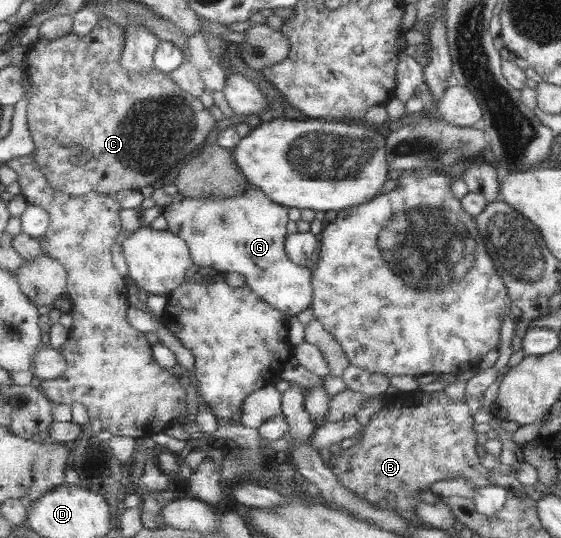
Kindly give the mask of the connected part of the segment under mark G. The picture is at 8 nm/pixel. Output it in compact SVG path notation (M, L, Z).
M248 183L248 189L241 196L234 196L233 198L221 197L199 197L189 198L184 197L180 202L175 201L164 208L164 218L167 220L167 230L173 232L173 234L179 234L181 238L184 238L190 245L194 264L201 268L201 271L219 271L222 273L237 272L245 276L245 284L249 288L253 289L261 298L264 298L271 306L277 308L281 312L290 316L297 316L301 312L305 312L307 308L312 306L314 297L314 288L312 285L312 266L300 267L297 263L294 263L289 258L288 251L286 250L286 241L288 240L289 232L287 232L287 222L289 222L289 208L287 206L280 206L273 199L270 199L268 195L264 193L259 187Z

